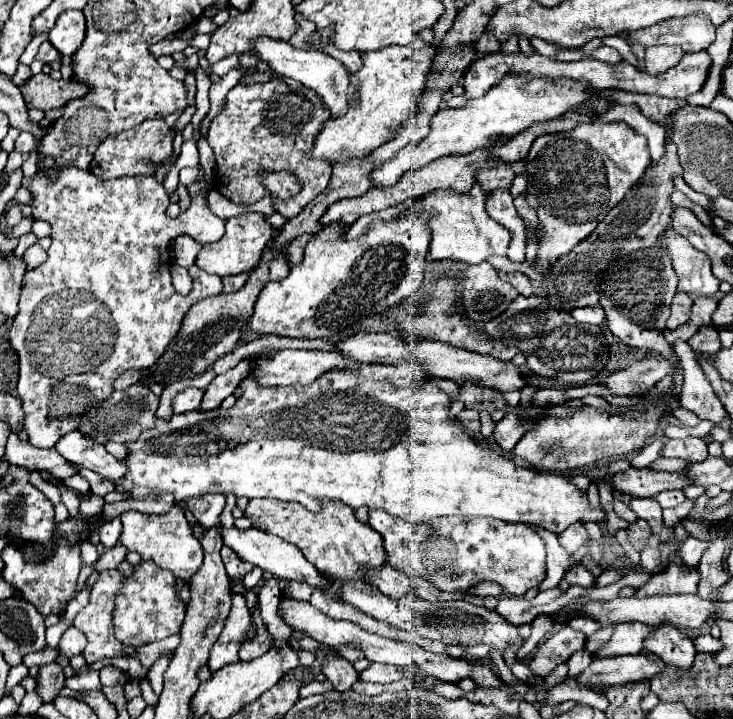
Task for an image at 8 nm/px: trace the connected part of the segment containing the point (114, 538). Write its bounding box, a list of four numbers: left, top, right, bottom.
[99,518,121,548]

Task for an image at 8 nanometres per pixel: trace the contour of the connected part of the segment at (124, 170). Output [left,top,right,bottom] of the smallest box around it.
[89,118,173,180]

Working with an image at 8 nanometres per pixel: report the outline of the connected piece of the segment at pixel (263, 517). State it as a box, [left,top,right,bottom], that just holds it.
[245,498,387,592]

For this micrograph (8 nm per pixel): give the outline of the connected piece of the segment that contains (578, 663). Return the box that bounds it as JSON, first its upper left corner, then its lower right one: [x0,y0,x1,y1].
[567,650,591,676]

